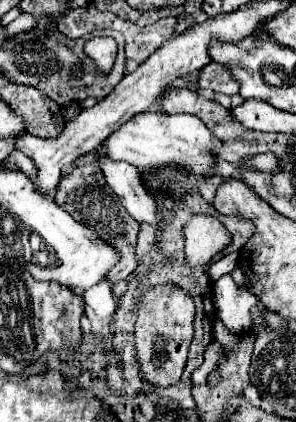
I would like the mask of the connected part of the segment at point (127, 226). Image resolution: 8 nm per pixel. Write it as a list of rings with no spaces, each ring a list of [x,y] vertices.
[[[91,162],[83,168],[73,168],[71,172],[65,174],[65,212],[69,212],[77,222],[85,224],[87,228],[93,228],[101,238],[111,242],[111,246],[115,246],[121,252],[121,260],[107,274],[107,280],[109,282],[125,280],[137,264],[135,242],[137,242],[139,224],[127,214],[127,210],[119,202],[117,194],[109,188],[109,184],[105,184],[105,176],[101,176],[99,162]]]

